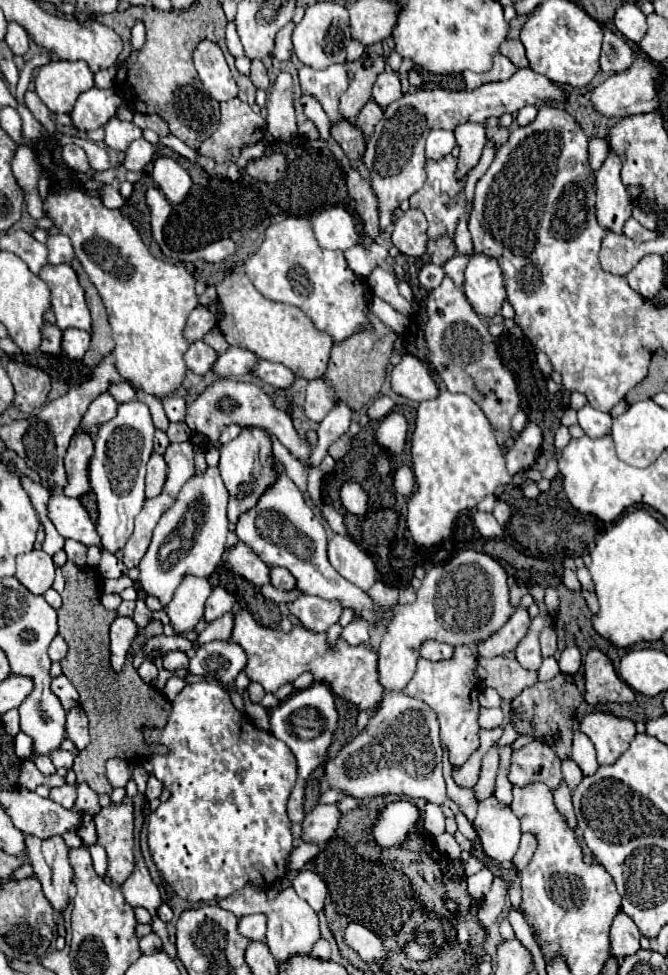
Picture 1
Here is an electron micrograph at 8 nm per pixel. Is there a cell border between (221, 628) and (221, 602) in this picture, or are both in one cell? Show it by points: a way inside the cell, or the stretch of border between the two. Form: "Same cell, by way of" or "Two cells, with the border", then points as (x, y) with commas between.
Two cells, with the border (209, 623), (213, 622), (213, 620), (216, 620), (217, 618), (221, 618), (223, 614), (230, 612), (234, 608), (234, 605), (239, 603)

